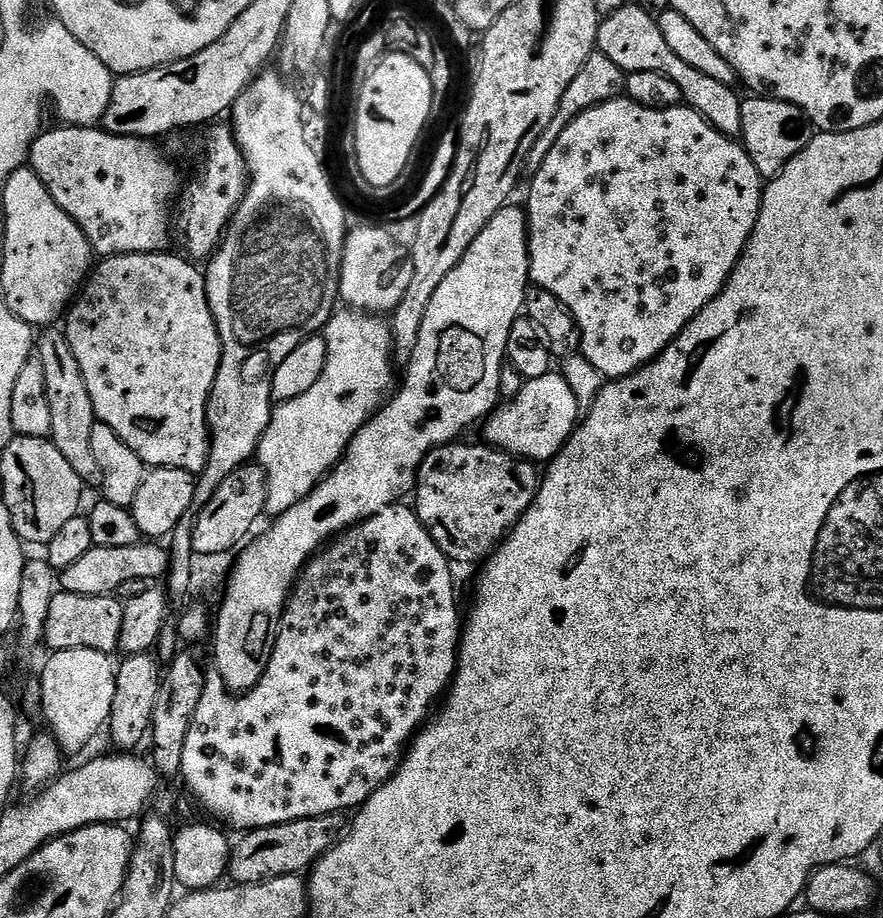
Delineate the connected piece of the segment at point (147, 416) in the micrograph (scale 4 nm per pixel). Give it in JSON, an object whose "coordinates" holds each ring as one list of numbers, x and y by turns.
{"coordinates":[[171,251,139,252,125,256,110,256,101,259,91,269,90,275,79,289,78,295,72,300,66,312,68,325,63,325,62,331,70,342,70,350,74,350,74,358,78,358,78,370,82,370,82,378,86,382,86,390,90,390,90,402,94,402,94,414,99,423,110,426,134,454,138,454,140,461,149,469,177,468,193,474,203,472,208,465,208,396,212,392,214,382,218,378,220,359,224,348,220,345,218,326,214,322,214,314,210,310,210,302,206,294,204,272,196,269,191,259,183,255,171,256]]}

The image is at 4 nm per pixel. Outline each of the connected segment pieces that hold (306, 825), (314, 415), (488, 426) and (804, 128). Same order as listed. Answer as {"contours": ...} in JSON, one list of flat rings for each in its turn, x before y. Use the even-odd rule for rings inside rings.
{"contours":[[[340,814,298,818,294,822,282,822,278,826,254,828,243,833,240,841,233,843,228,857,227,879,232,884,257,884,279,876,300,876,307,873,316,861,321,860,346,831,345,817]],[[357,310,346,311,348,312,333,312,324,327,322,335,328,347,328,357,322,370,322,378,318,378,318,382,314,382,314,386,310,386,310,390,306,390,302,398,294,398,285,404,276,404,270,422,260,439,258,463,268,475,266,512,269,517,280,516,316,489,317,484,332,471,341,456,347,452,348,444,356,436,356,431,385,403,389,395,388,387,392,384,392,368,394,369,391,327,385,321,383,324,380,321,383,319,379,315,365,314]],[[559,371,547,372,542,378,525,383,513,400,501,403,496,411,483,421,483,439,493,448,533,462,550,462,564,449,564,443,578,427,582,411,577,398]],[[759,94,749,95,741,99,742,130,740,136,744,149,750,154,754,166,759,170,761,177,777,176,785,166,802,151,814,135,814,125,808,115,801,108,790,102,773,100,771,96]]]}

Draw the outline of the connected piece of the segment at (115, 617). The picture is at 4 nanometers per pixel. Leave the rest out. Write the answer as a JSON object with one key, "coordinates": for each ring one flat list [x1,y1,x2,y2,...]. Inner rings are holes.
{"coordinates":[[57,591,50,602,43,643,49,644,52,652,85,648,107,654,115,653,120,647,123,613,123,603,115,595,83,596]]}

